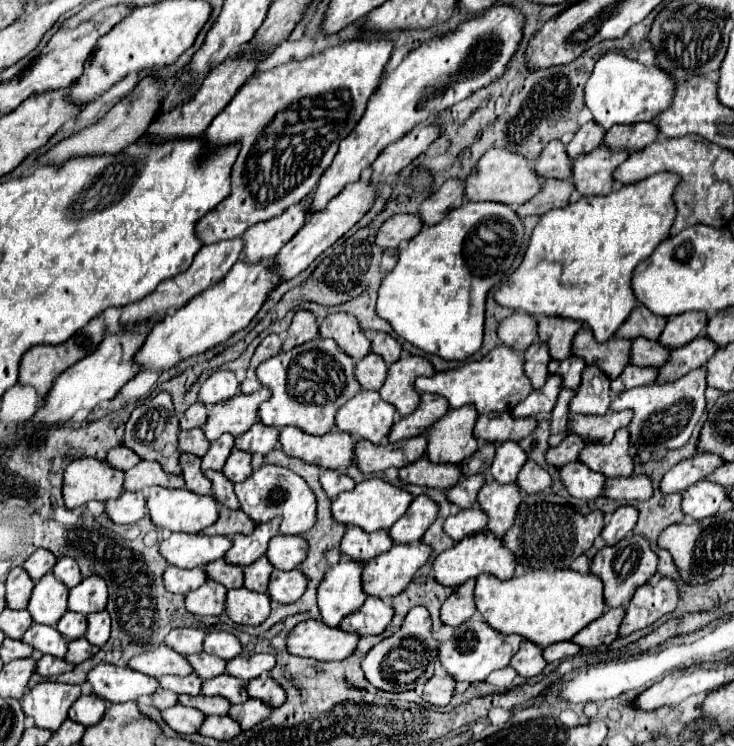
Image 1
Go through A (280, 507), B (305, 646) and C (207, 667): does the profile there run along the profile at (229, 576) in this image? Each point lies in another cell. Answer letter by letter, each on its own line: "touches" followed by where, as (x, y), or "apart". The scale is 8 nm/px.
A: apart
B: apart
C: apart

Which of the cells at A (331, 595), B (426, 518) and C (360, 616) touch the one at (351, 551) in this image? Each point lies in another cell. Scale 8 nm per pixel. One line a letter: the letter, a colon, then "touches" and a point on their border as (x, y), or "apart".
A: touches (354, 559)
B: touches (391, 536)
C: apart

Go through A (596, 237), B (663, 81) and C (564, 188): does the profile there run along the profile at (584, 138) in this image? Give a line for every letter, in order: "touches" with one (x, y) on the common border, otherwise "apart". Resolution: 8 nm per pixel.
A: apart
B: touches (598, 125)
C: apart

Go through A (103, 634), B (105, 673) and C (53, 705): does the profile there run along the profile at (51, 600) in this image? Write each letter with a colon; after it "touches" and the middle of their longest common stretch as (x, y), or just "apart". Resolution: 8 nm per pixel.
A: apart
B: apart
C: apart

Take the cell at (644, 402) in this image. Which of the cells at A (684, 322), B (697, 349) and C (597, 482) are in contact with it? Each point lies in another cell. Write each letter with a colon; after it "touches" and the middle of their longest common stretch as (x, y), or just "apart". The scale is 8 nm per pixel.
A: apart
B: touches (681, 376)
C: apart

